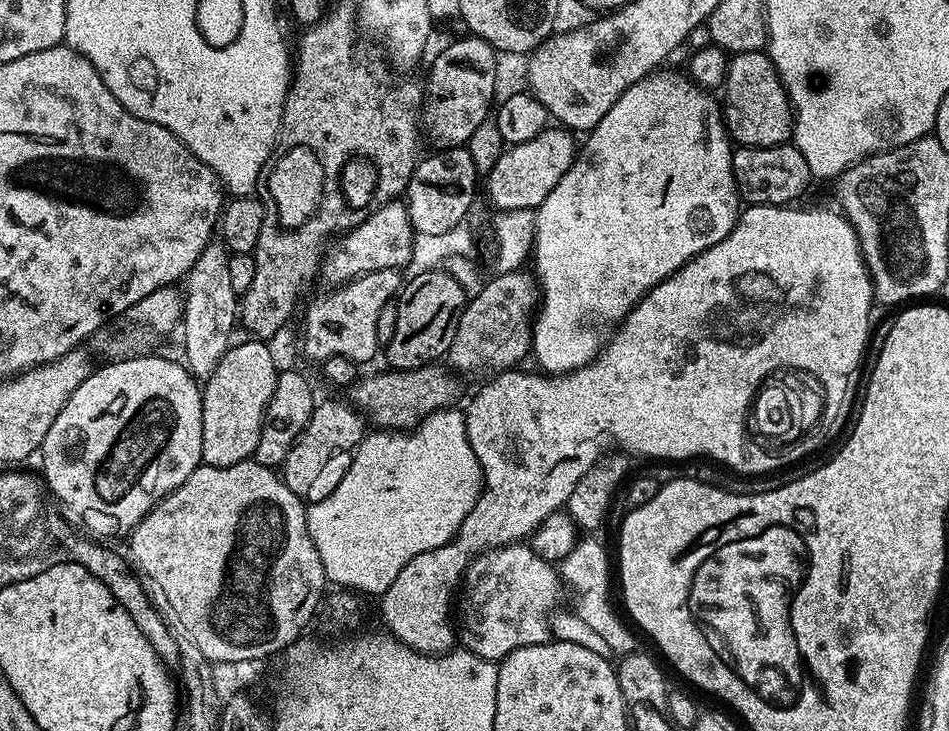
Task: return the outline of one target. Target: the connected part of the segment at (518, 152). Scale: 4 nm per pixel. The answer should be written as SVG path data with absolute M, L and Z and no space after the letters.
M549 126L542 134L538 134L538 138L530 138L530 142L505 147L486 174L488 196L492 199L493 209L509 212L519 208L539 208L550 190L558 186L566 170L570 170L575 162L578 155L578 140L576 144L575 139L577 137L571 131L560 126Z

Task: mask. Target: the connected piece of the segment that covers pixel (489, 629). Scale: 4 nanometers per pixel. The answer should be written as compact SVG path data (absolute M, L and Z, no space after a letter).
M527 543L507 544L501 548L489 548L469 562L464 579L458 589L458 603L454 612L460 615L458 620L458 644L461 649L486 660L499 662L508 653L522 646L547 644L550 640L549 620L561 607L560 599L566 593L559 571L551 563L539 557Z

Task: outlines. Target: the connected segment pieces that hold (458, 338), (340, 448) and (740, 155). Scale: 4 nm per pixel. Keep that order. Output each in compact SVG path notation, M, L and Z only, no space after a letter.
M517 270L515 272L501 272L493 275L493 280L486 284L481 283L474 295L465 303L462 314L460 315L460 321L458 322L458 330L454 330L454 338L450 342L448 347L448 355L446 357L447 363L450 362L460 372L488 372L487 374L499 374L515 369L516 364L523 356L527 357L530 352L530 325L534 319L534 313L538 308L538 285L536 283L536 277L531 271Z
M340 400L313 403L310 422L302 430L296 445L286 454L282 465L282 479L286 486L290 486L292 493L305 502L326 498L336 489L344 474L340 470L328 472L328 459L339 452L351 453L366 435L366 429L360 425L361 417L347 403L345 404Z
M795 143L779 144L769 148L745 148L737 147L732 153L732 173L736 189L740 192L741 201L748 204L782 204L791 205L808 188L808 183L814 180L810 166L806 166L806 158L802 158Z

